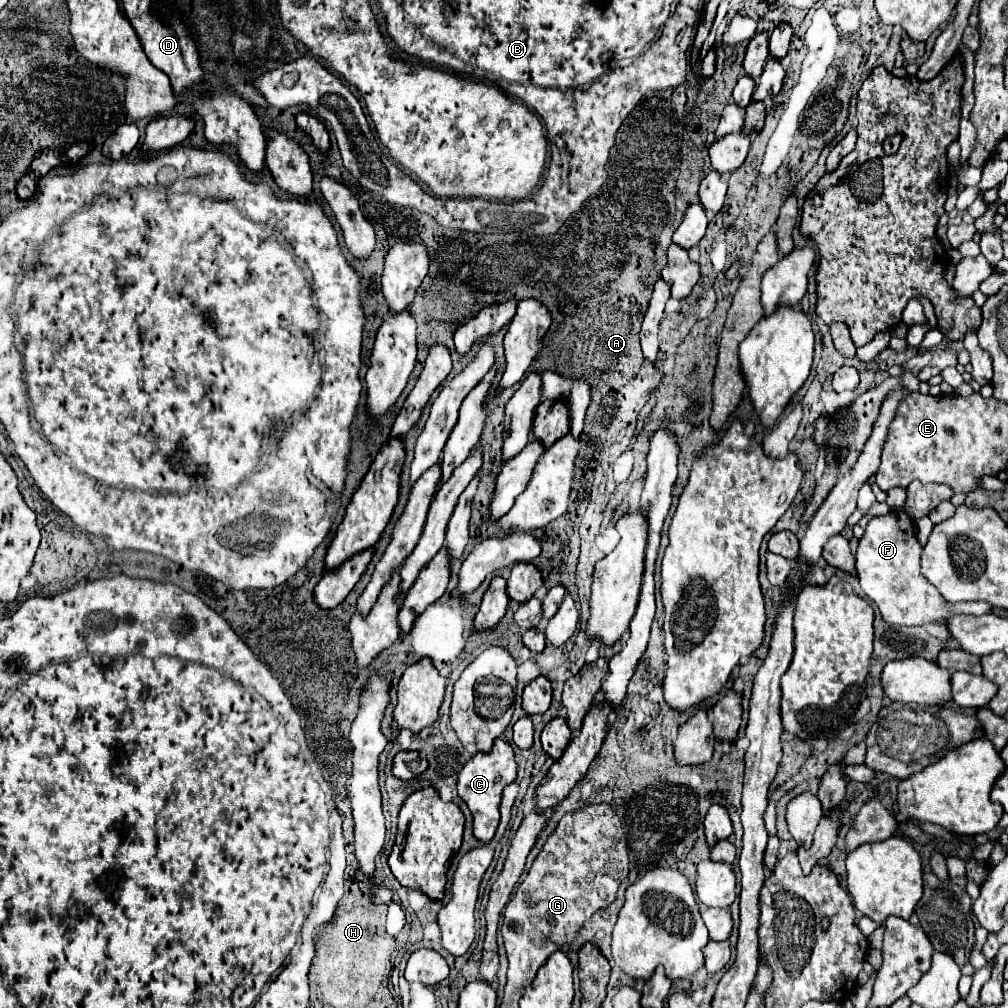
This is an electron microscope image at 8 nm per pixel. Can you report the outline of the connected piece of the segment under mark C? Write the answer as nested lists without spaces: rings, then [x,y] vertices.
[[[496,740],[492,746],[492,752],[488,754],[476,754],[472,760],[468,760],[462,768],[462,772],[458,774],[458,796],[466,802],[466,806],[470,808],[472,816],[474,816],[474,836],[480,842],[490,842],[490,838],[494,836],[496,828],[498,828],[498,820],[500,820],[500,798],[502,798],[502,790],[514,782],[516,778],[516,762],[514,762],[514,752],[512,746],[504,740]]]

